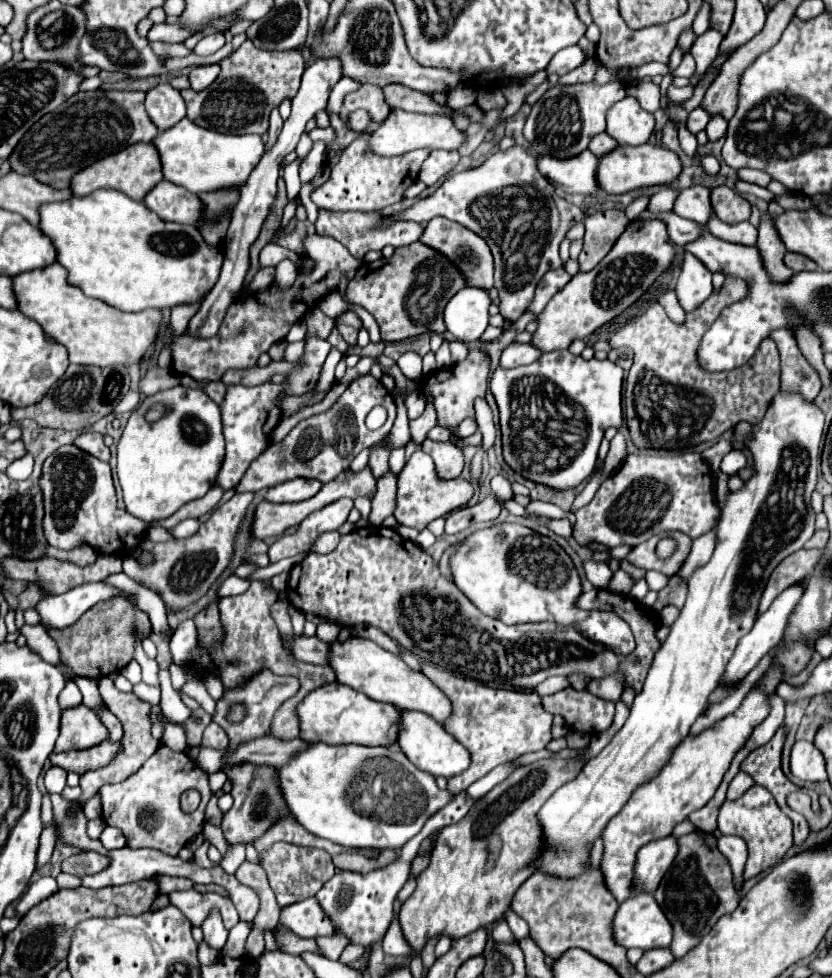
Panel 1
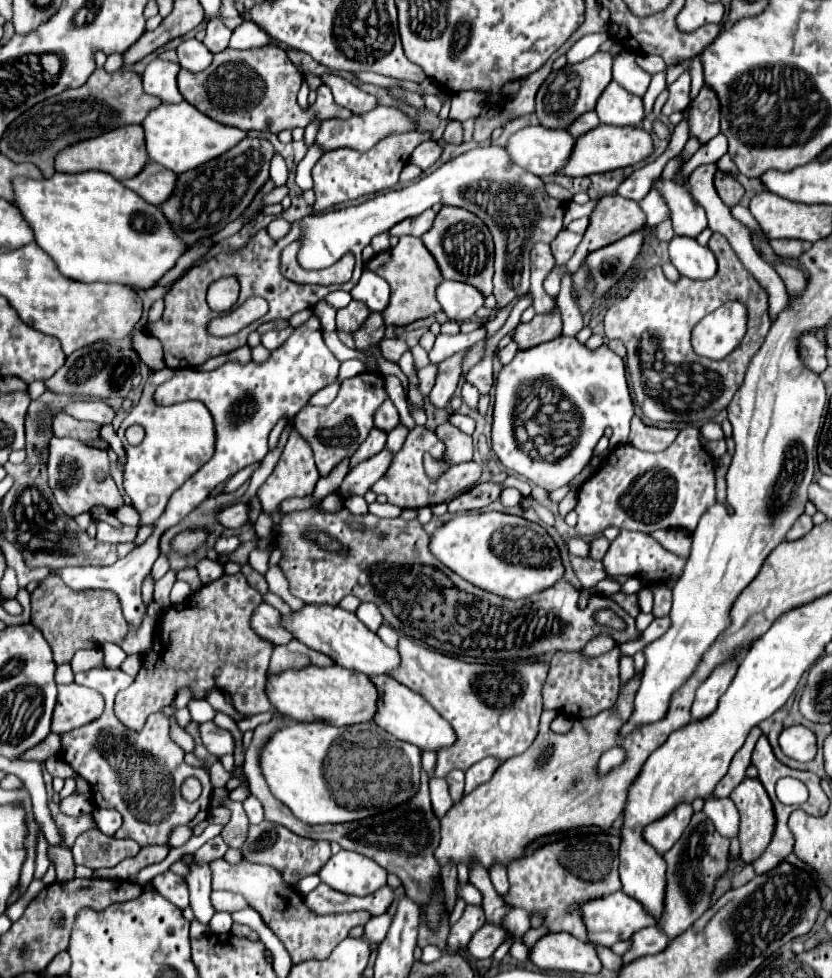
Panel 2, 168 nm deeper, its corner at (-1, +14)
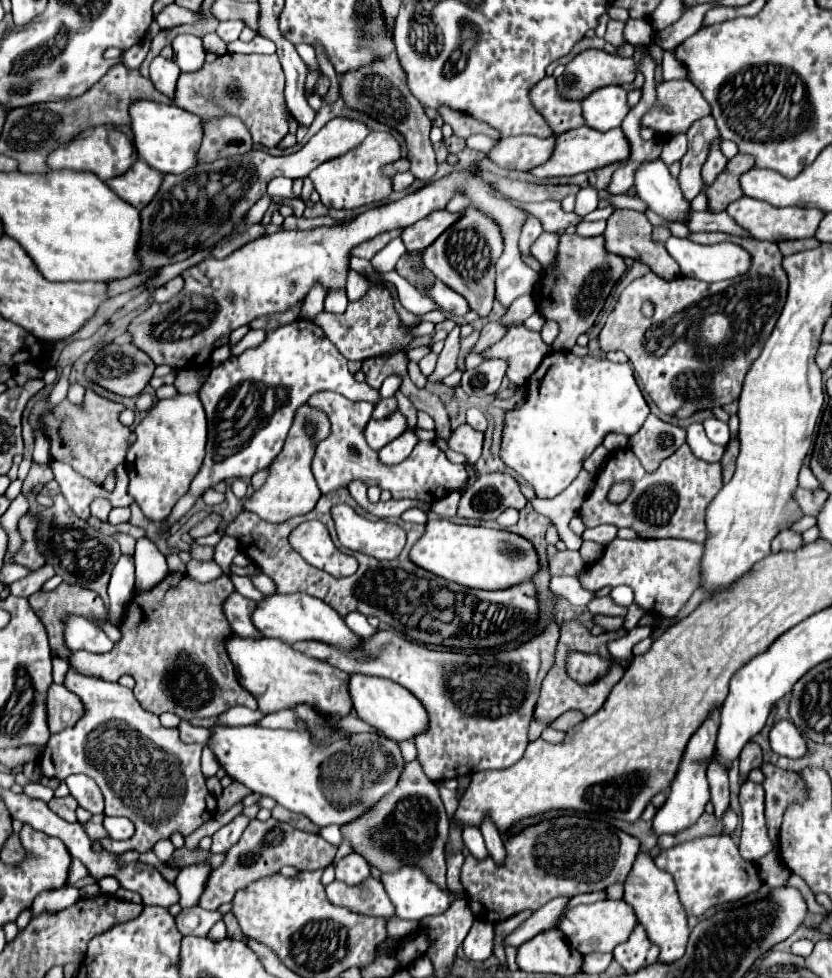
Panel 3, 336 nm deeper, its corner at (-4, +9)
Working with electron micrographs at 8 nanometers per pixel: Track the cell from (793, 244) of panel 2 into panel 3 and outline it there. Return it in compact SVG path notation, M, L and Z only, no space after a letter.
M796 239L796 241L784 241L784 243L778 243L778 247L780 247L780 251L782 251L784 255L794 255L794 253L800 253L800 251L804 251L804 249L806 249L804 239Z

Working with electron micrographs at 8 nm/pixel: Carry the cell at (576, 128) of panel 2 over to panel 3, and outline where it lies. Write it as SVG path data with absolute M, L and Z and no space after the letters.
M550 75L530 91L530 99L540 113L548 117L548 123L556 135L584 125L584 119L580 119L580 103L562 97L556 89L556 79Z

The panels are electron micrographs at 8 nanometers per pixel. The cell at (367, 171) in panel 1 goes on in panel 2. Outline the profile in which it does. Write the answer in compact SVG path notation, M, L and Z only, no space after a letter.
M413 132L413 134L391 134L381 144L373 146L369 152L357 152L353 148L337 148L329 150L319 158L313 166L313 190L315 190L315 204L313 210L321 212L325 208L343 204L347 200L355 200L367 194L375 194L381 190L391 190L399 182L401 170L409 164L411 152L421 144L431 140L431 132Z

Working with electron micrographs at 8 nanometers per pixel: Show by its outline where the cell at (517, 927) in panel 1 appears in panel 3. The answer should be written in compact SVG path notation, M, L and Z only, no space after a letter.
M488 815L480 823L480 831L482 831L482 837L486 841L486 849L488 849L490 857L496 863L502 863L504 861L504 841L502 841L502 835L500 835L498 827L492 823L492 819L488 819Z

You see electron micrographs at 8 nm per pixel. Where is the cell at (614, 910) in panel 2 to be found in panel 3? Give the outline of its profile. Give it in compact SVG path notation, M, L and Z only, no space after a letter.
M598 901L594 905L576 905L572 909L568 909L558 925L558 931L564 933L564 937L568 939L570 947L576 949L578 953L586 955L586 953L594 953L594 951L614 951L614 947L622 941L628 939L628 935L632 933L632 929L636 927L636 915L632 911L632 907L624 901Z

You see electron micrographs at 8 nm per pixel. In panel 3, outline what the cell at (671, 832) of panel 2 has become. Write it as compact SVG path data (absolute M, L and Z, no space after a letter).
M716 709L716 711L712 711L710 719L706 719L704 725L688 741L686 751L684 751L684 757L682 757L682 763L680 763L680 769L676 773L676 779L674 779L672 787L670 787L668 799L658 809L658 813L654 817L654 831L656 831L656 835L678 833L678 831L690 827L692 823L696 823L698 817L704 813L704 807L710 801L710 787L708 787L708 779L706 779L706 769L708 769L710 757L714 753L718 723L720 723L720 713Z

